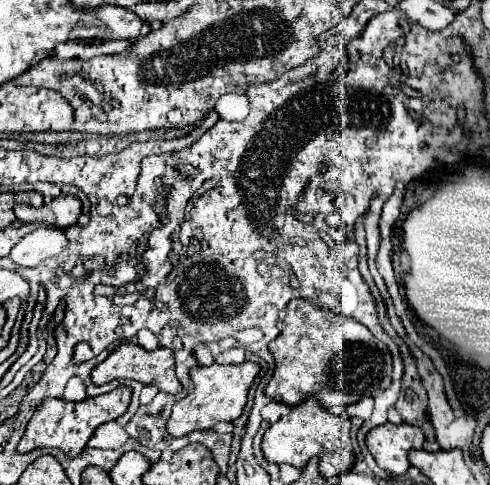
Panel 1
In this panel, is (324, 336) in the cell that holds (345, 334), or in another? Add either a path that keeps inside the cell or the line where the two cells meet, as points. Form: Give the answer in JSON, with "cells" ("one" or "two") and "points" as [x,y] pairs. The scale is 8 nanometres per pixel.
{"cells":"one","points":[[337,329]]}

